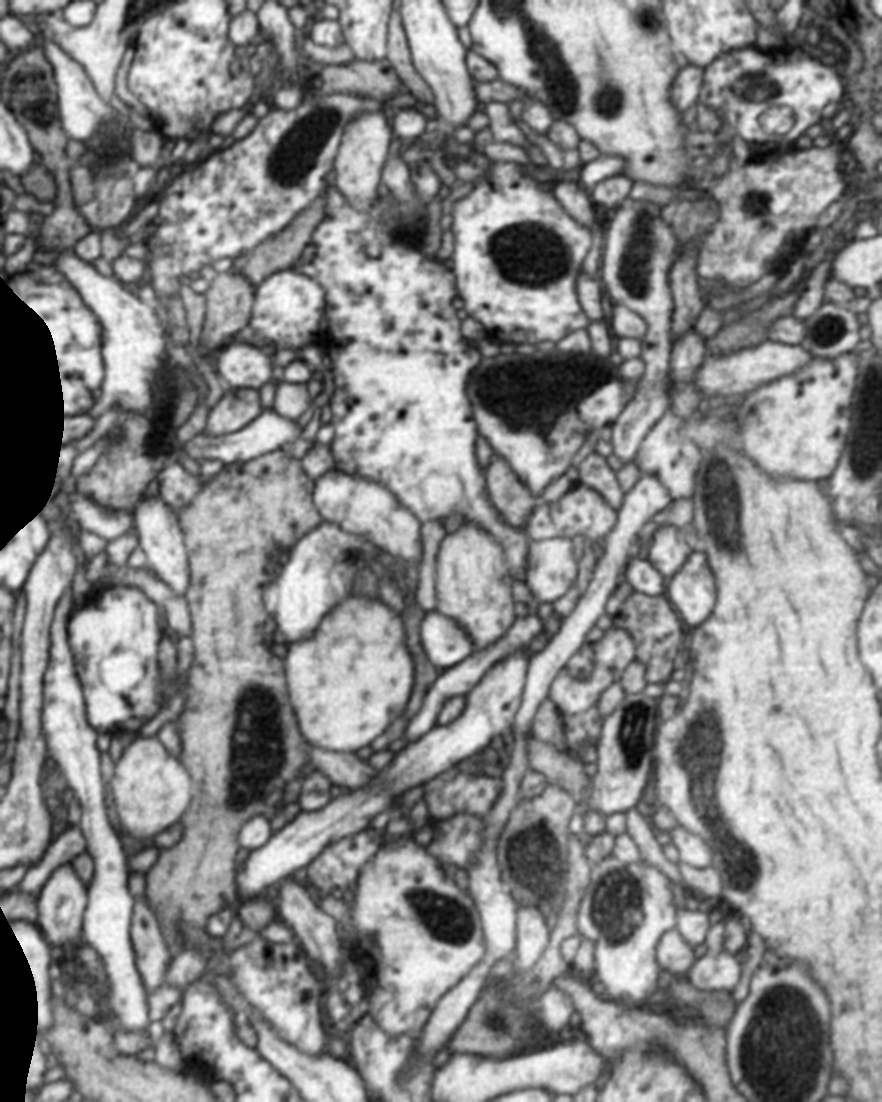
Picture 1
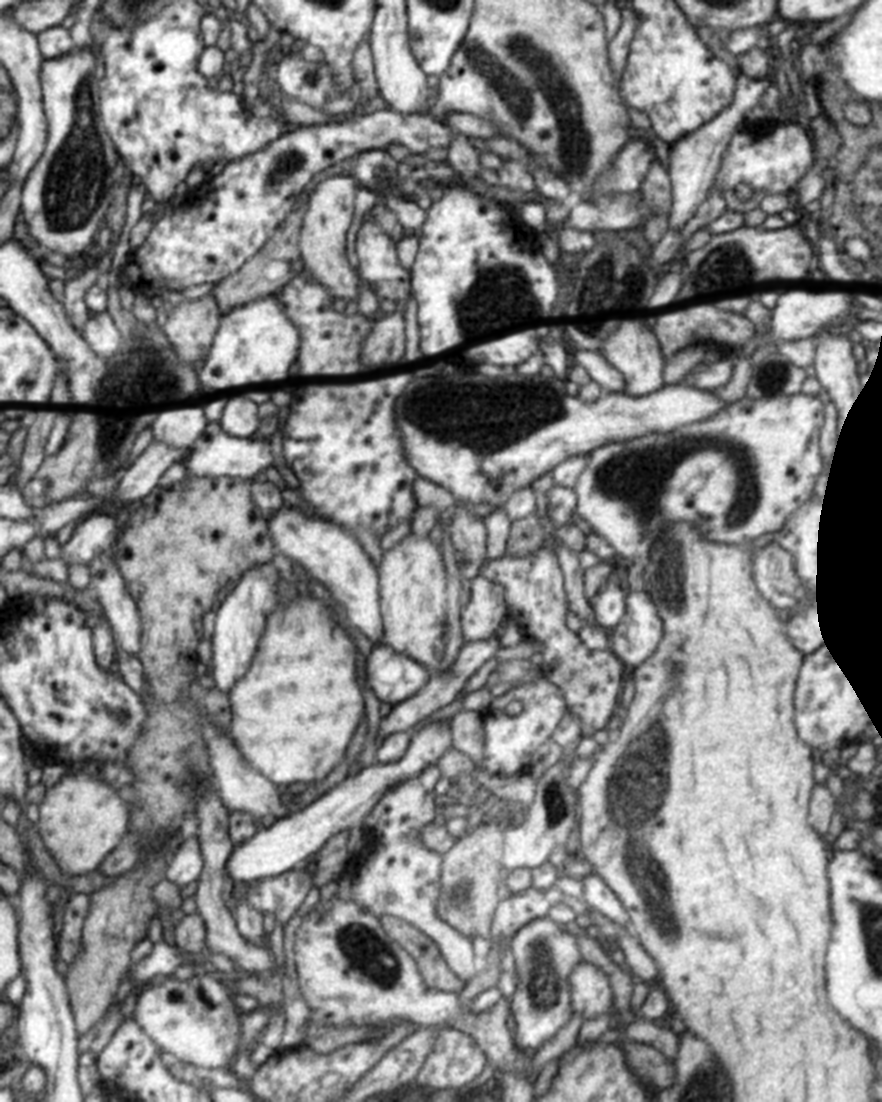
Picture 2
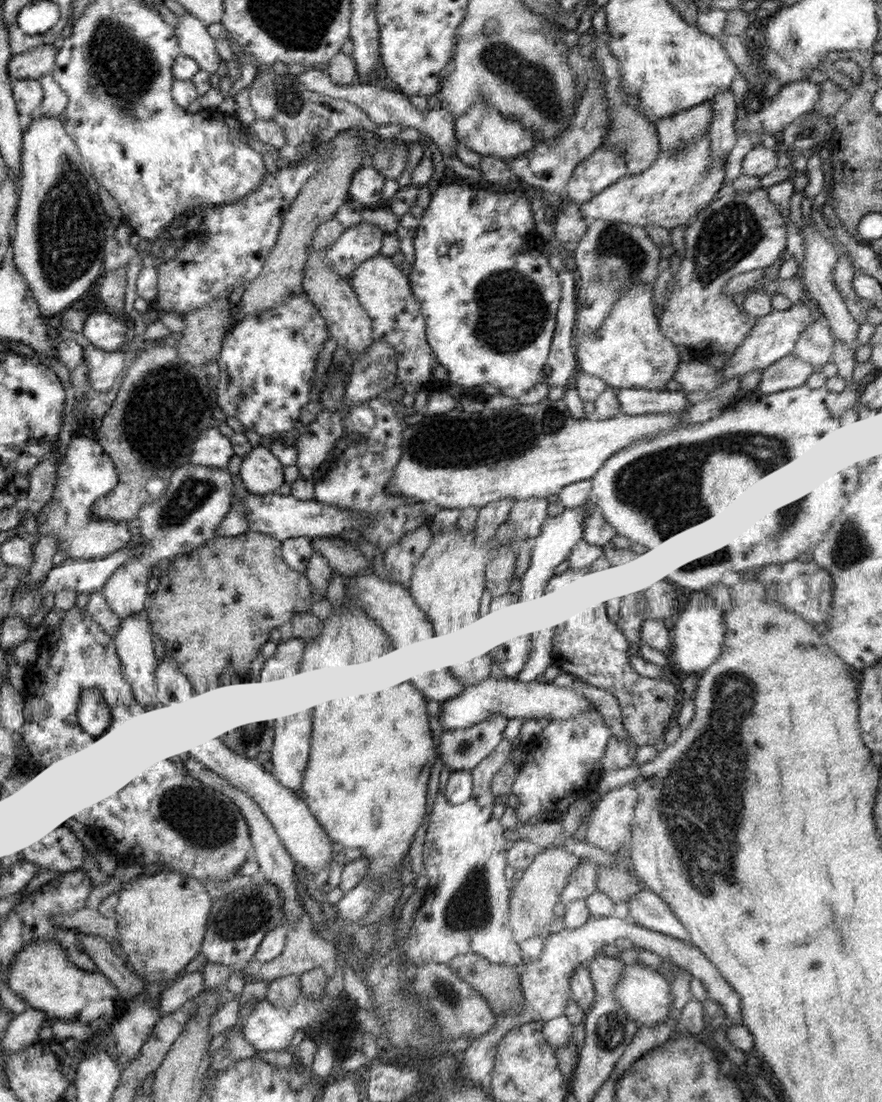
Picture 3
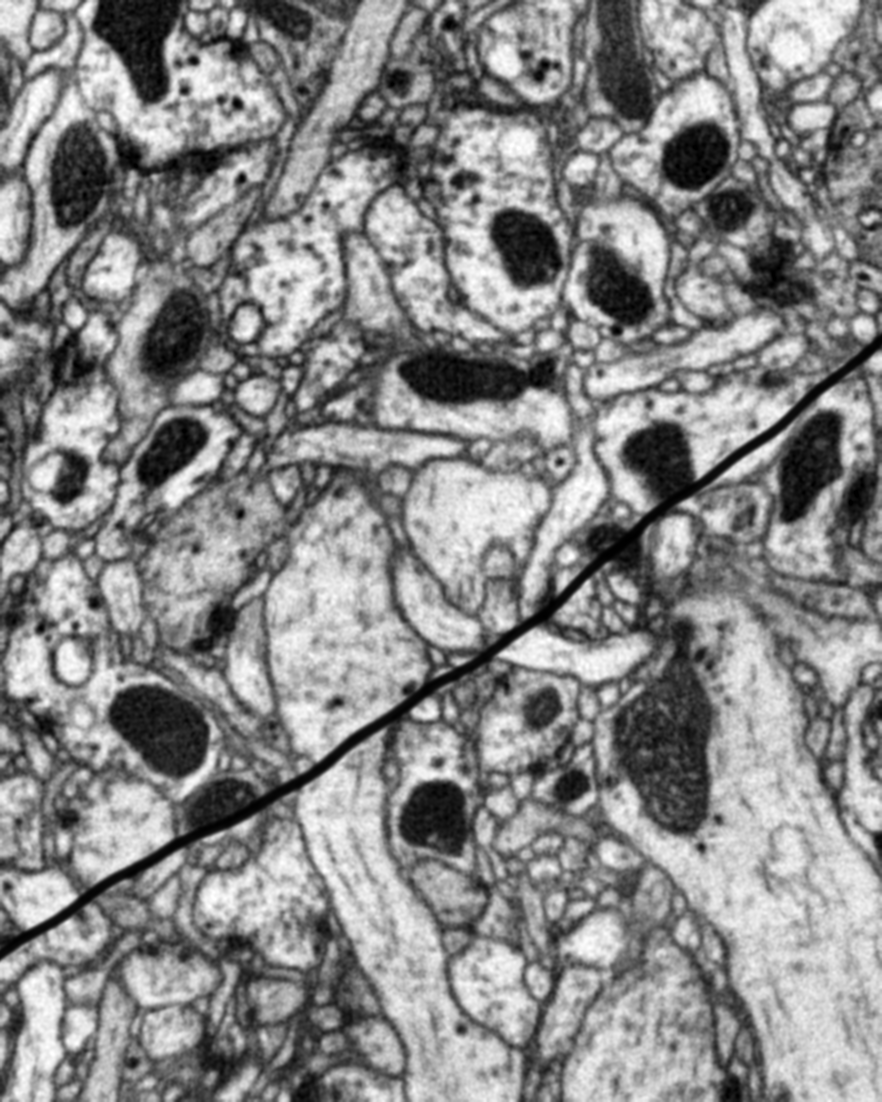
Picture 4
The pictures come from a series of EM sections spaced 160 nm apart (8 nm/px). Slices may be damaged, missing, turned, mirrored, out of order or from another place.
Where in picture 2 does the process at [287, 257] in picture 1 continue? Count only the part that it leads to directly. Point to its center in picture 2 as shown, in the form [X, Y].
[267, 272]

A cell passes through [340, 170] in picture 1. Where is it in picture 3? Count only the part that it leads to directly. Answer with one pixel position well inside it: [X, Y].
[334, 296]

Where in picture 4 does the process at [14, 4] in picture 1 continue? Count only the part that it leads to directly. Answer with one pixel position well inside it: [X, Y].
[65, 0]

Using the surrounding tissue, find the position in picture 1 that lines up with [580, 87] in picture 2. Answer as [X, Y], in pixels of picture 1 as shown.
[611, 33]

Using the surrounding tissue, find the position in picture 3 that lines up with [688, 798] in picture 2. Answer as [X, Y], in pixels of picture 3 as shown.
[756, 817]

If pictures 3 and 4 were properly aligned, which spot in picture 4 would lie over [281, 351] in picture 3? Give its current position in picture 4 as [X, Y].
[286, 276]

